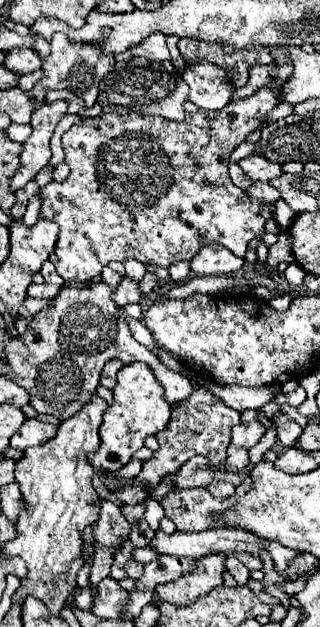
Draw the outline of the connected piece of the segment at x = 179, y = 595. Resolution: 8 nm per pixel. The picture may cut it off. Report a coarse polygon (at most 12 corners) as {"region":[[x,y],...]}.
{"region":[[225,554],[155,588],[155,602],[189,604],[223,584]]}

